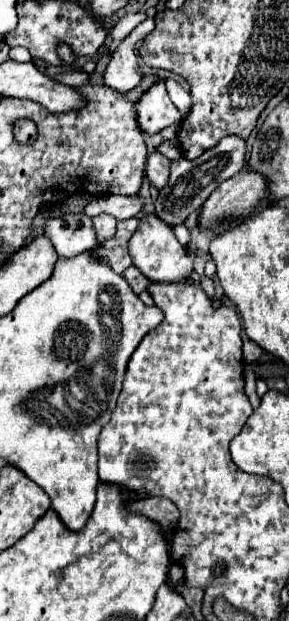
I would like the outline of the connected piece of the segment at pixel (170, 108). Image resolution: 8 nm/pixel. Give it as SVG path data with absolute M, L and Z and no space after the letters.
M157 81L137 103L137 123L147 135L161 133L165 127L181 121L177 107L171 103L163 81Z

